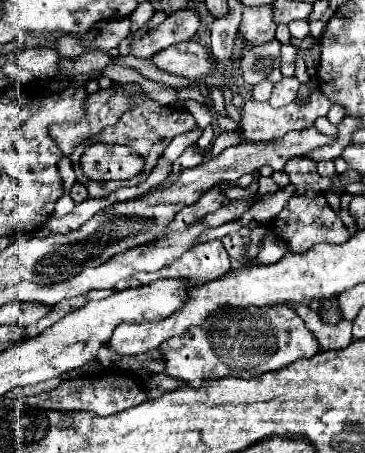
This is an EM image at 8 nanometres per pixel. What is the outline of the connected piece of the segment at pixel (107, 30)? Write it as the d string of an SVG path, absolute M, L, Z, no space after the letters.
M114 19L114 21L106 21L100 25L100 37L94 41L94 45L98 49L110 51L114 47L120 45L120 41L130 33L130 19Z

